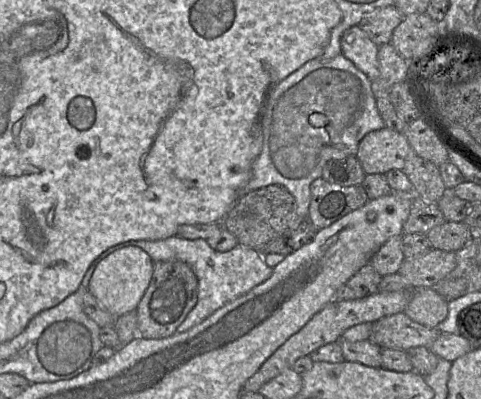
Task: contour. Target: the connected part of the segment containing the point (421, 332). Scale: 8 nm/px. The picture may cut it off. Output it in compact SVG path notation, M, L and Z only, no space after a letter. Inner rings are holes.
M399 312L385 316L372 324L370 340L382 349L408 351L415 347L428 347L439 337L438 328L429 328Z

